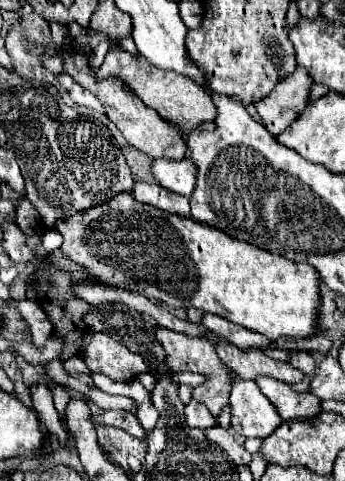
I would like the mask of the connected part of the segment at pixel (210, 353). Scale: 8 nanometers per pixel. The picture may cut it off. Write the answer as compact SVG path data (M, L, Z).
M156 326L154 332L156 332L156 340L164 346L164 354L166 354L164 364L168 366L170 372L202 372L206 378L216 378L216 400L202 402L202 404L206 404L210 410L214 410L210 414L214 418L218 418L220 410L228 404L230 382L228 382L228 376L226 376L226 366L216 356L214 344L208 342L204 336L188 336L188 334L174 332L174 330L168 330L168 328L162 328L162 326Z

